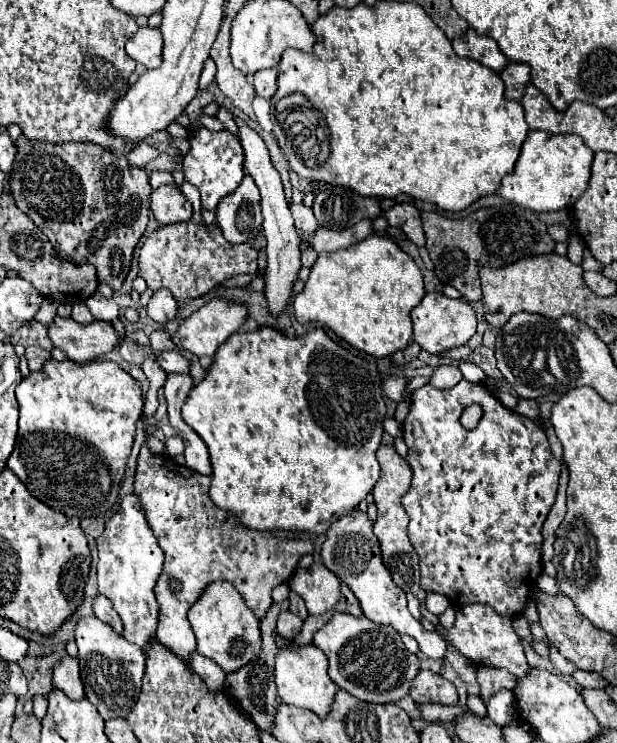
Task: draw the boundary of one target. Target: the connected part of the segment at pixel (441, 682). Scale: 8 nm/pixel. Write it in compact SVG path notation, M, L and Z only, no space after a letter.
M421 670L421 674L413 680L409 694L419 704L425 704L425 702L457 704L455 686L449 680L445 680L441 674L435 674L429 670Z

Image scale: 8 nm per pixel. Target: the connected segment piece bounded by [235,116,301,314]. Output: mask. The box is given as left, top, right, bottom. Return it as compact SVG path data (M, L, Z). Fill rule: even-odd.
M235 116L235 124L239 128L239 142L245 150L245 172L249 176L253 176L259 192L261 192L261 210L263 210L263 230L265 230L265 238L267 238L267 272L265 272L265 296L269 302L269 310L271 314L279 314L283 312L283 308L289 304L291 296L293 296L293 282L297 280L297 272L301 266L301 238L293 226L293 216L289 210L289 204L285 200L285 192L283 192L283 184L281 184L281 176L275 170L275 166L271 164L269 158L269 150L263 142L263 138L249 128L241 118Z

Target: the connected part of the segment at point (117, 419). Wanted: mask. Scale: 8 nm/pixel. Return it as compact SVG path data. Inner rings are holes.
M47 360L41 370L31 372L15 390L19 402L19 434L13 454L7 460L9 470L27 486L27 490L65 516L105 516L117 502L117 492L125 476L127 458L135 440L135 424L143 412L141 386L125 370L109 360L77 364L71 360Z

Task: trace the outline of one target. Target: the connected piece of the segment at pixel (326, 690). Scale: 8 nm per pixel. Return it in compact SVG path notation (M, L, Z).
M289 644L279 648L275 660L275 684L281 702L297 708L309 708L319 716L325 716L329 712L329 706L337 692L337 686L331 682L327 674L327 658L315 644L305 646Z

